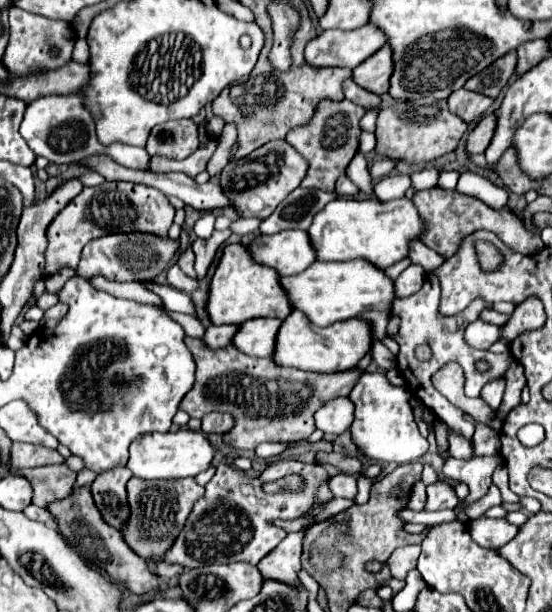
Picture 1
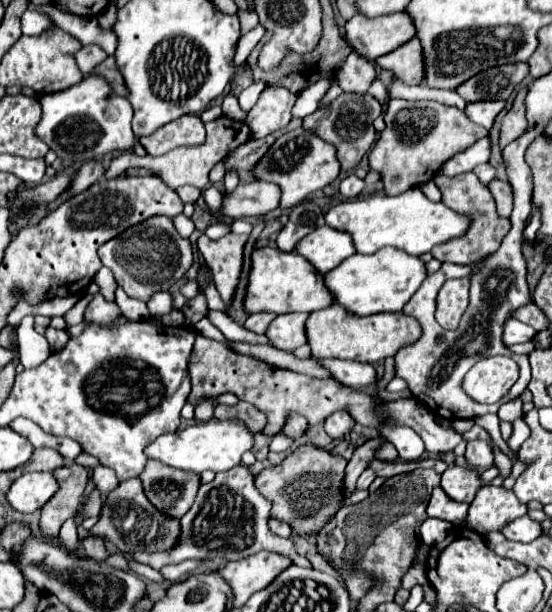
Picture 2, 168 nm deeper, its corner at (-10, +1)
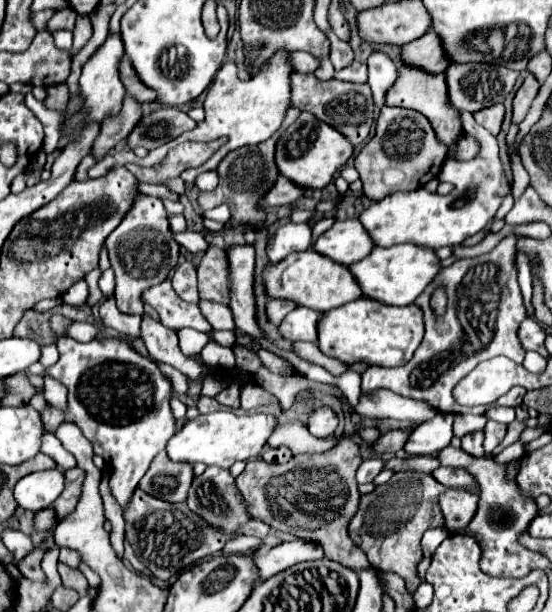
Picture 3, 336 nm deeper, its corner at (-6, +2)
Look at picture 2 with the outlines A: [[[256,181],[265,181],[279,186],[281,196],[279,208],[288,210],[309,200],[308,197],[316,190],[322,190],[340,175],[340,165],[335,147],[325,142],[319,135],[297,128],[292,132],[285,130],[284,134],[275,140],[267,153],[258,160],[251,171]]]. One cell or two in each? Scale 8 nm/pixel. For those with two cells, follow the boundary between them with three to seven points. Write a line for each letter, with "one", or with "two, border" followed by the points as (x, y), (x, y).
A: one

